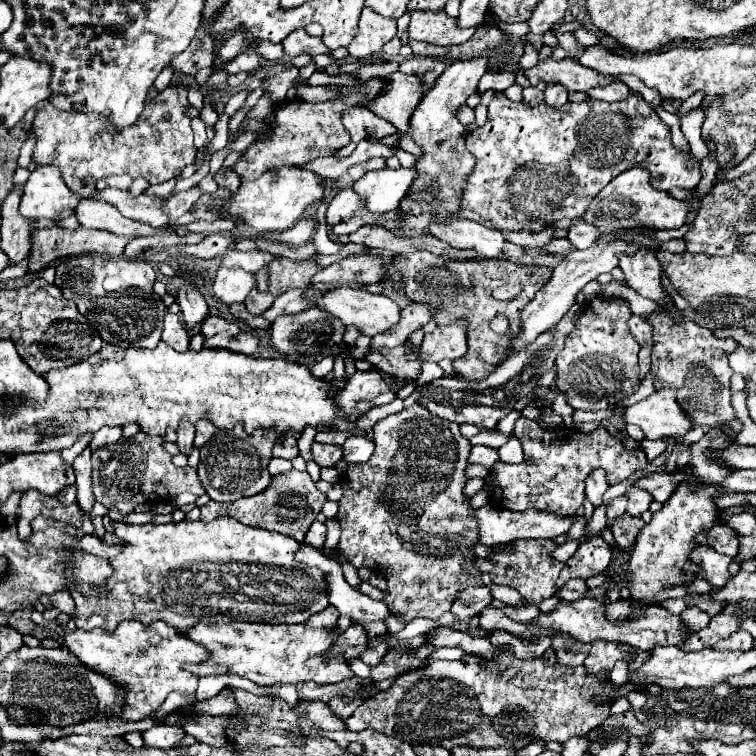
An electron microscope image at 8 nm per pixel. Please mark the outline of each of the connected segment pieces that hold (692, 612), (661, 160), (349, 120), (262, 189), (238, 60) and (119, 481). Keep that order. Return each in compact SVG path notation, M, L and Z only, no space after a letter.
M690 607L690 609L682 611L680 617L682 617L682 623L686 625L688 631L700 631L700 629L704 629L704 627L708 625L708 621L710 621L710 617L708 617L704 611L696 609L696 607Z
M496 93L488 105L488 113L490 117L486 125L472 129L466 135L466 147L476 157L476 165L462 191L460 207L476 211L484 221L490 221L500 229L542 231L550 221L564 217L576 219L612 177L630 167L648 169L652 187L662 191L670 191L672 187L694 189L702 177L700 159L690 151L682 153L672 145L670 127L650 105L646 105L640 93L630 93L628 99L614 103L588 97L582 103L564 103L560 109L546 103L524 107L524 103L514 103L506 95Z
M352 107L352 109L344 111L342 121L344 121L344 127L350 131L354 143L358 143L362 139L378 141L378 139L382 139L386 135L396 133L396 127L392 123L376 117L366 107Z
M274 167L268 169L260 179L252 183L242 183L238 191L232 195L228 189L218 189L214 195L202 195L202 199L196 203L196 209L192 211L196 221L218 221L222 217L234 219L244 217L246 223L264 233L264 231L286 231L290 229L298 217L314 203L324 199L324 179L308 169L300 167Z
M246 49L238 57L234 57L230 63L226 63L224 65L224 71L228 75L236 75L236 73L242 73L242 71L248 71L250 73L258 65L260 65L260 55L254 49Z
M140 431L134 437L122 437L114 445L92 451L92 485L96 501L102 503L106 509L116 509L126 515L132 513L134 507L140 503L174 501L176 495L182 491L202 495L204 491L200 491L196 471L192 467L174 467L172 455L164 451L162 443L162 437L144 435Z

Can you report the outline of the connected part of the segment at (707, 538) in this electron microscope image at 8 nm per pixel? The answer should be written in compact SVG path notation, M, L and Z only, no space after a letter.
M716 525L710 531L702 531L700 535L696 535L696 543L698 545L710 545L714 549L720 547L720 551L724 549L724 555L728 555L728 557L736 557L738 555L736 531L726 527L726 525Z

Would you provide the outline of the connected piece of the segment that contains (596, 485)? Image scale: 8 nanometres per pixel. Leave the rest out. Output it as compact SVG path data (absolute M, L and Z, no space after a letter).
M594 469L588 479L586 479L586 497L590 499L590 503L594 507L602 505L602 495L608 489L608 481L606 481L606 471L604 469Z

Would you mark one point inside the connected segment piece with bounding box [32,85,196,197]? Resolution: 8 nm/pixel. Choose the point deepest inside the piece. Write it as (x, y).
(85, 146)

